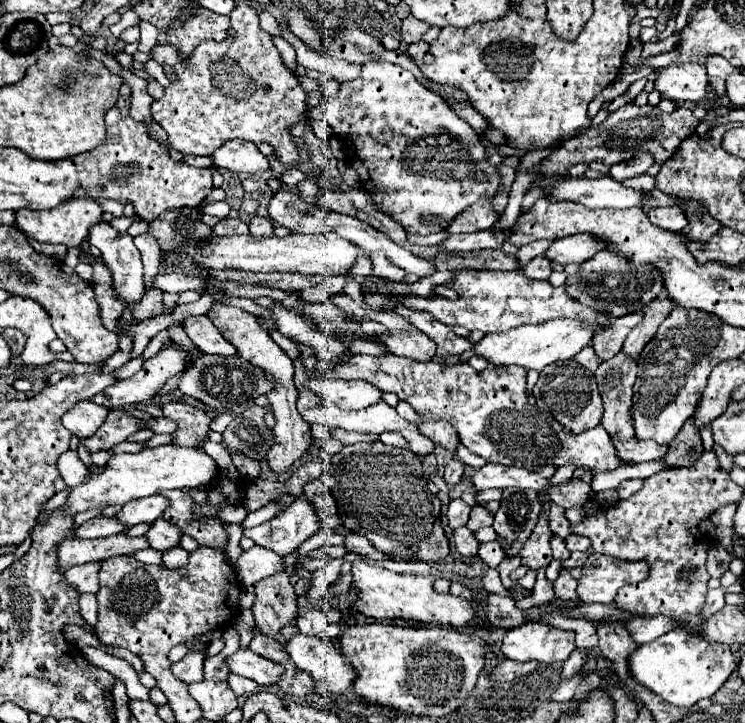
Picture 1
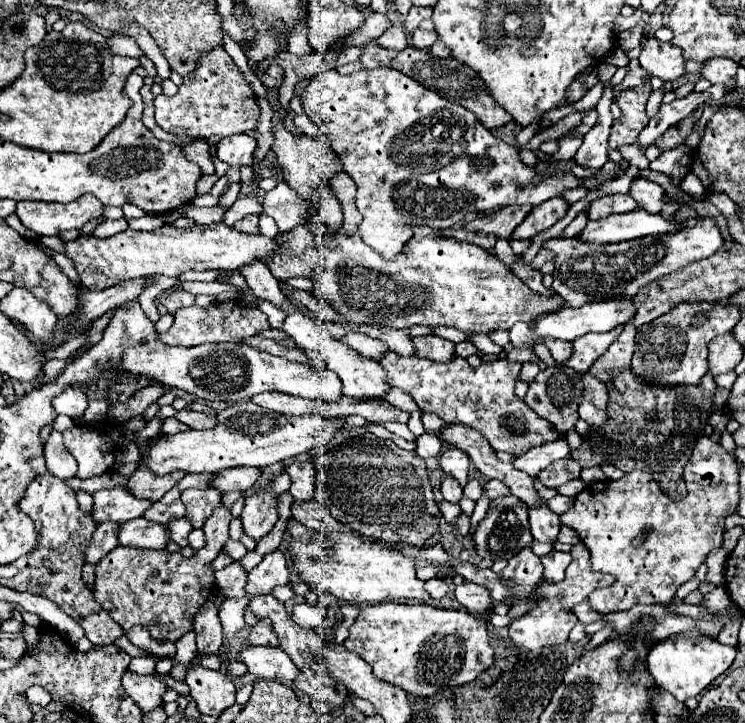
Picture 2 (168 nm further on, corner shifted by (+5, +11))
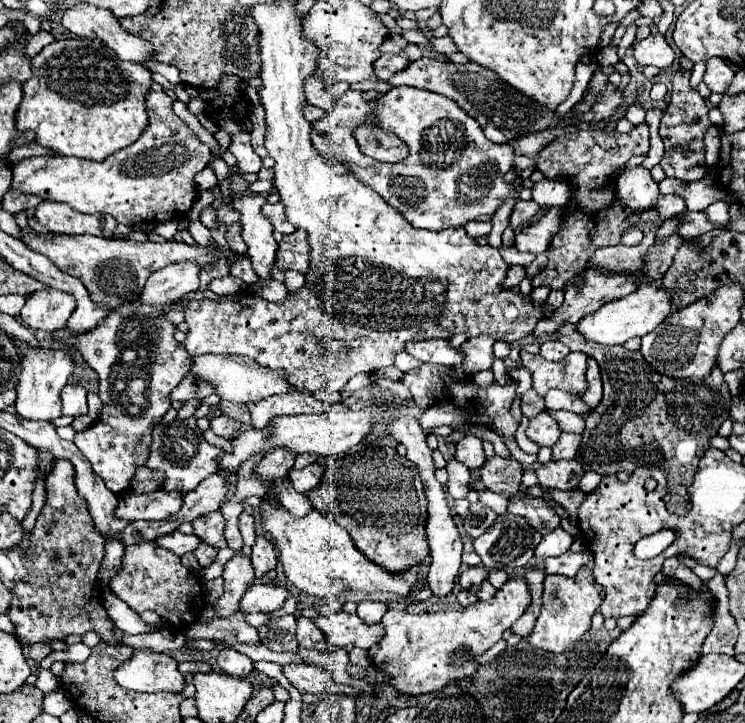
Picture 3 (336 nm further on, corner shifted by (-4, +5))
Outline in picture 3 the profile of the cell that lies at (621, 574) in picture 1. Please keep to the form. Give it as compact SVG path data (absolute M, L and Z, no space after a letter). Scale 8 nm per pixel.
M583 566L577 576L559 580L559 576L545 578L545 594L543 594L543 610L537 618L533 632L529 634L529 644L547 652L563 652L571 642L579 640L591 628L591 616L601 606L601 590L593 580L591 566Z

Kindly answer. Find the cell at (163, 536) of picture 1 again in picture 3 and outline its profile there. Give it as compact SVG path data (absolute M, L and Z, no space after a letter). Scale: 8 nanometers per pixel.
M201 542L199 548L193 554L197 556L197 560L201 562L203 568L209 568L215 562L215 558L217 558L217 550L211 548L211 546L205 546L205 542Z

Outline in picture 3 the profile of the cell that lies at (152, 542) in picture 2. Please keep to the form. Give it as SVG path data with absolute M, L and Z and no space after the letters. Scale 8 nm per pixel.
M173 532L173 534L165 534L161 538L155 540L159 546L165 546L167 550L183 556L187 552L193 552L199 546L199 538L197 536L187 536L181 532Z

